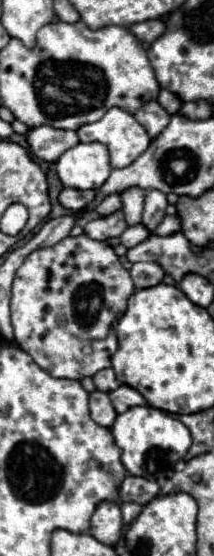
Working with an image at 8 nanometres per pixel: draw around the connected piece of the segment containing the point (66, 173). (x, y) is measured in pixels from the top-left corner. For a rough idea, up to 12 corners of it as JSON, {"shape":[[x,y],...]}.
{"shape":[[79,143],[57,161],[71,189],[99,189],[111,171],[103,143]]}

